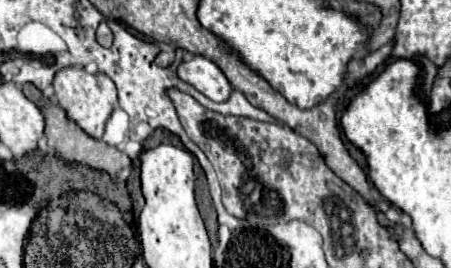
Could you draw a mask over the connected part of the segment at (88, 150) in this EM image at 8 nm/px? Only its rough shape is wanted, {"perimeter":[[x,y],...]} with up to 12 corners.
{"perimeter":[[56,103],[40,107],[48,145],[66,161],[114,175],[128,155],[92,139]]}

